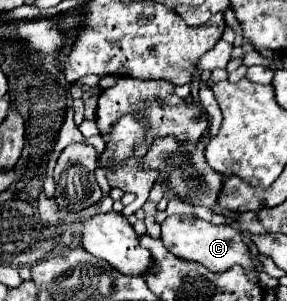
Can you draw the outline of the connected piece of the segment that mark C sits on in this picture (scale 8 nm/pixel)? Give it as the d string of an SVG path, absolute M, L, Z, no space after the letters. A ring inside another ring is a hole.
M173 214L161 224L161 240L169 252L173 252L185 260L199 262L211 272L225 272L231 266L241 266L245 270L247 278L253 284L259 284L257 266L251 260L249 246L245 242L245 238L241 236L241 232L237 232L231 226L225 226L225 224L215 226L215 224L209 224L201 218L195 218L193 214Z

